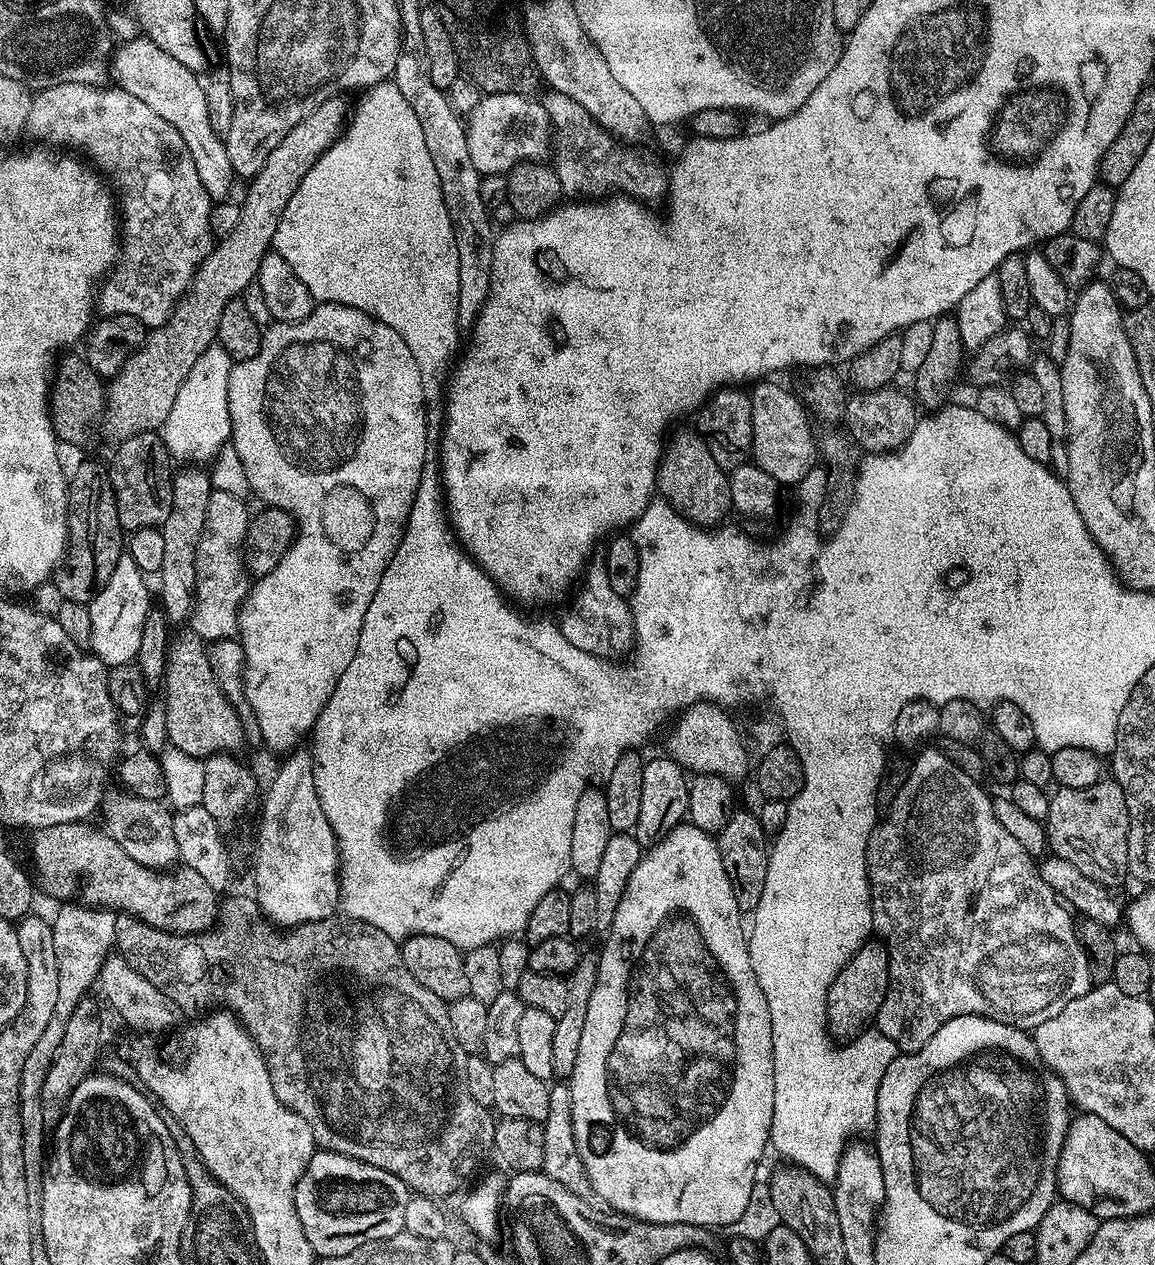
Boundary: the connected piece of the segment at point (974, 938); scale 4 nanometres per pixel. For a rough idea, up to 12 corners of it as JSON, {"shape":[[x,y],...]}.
{"shape":[[925,747],[868,839],[875,1031],[1094,986],[993,797]]}

